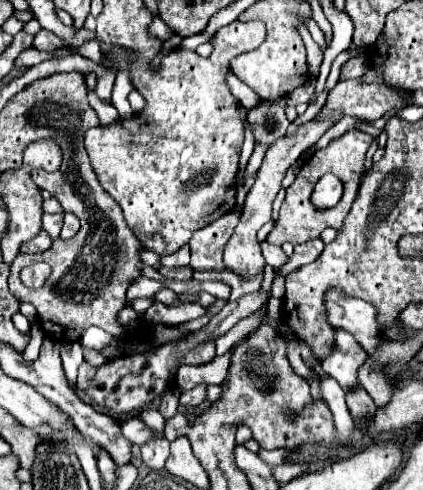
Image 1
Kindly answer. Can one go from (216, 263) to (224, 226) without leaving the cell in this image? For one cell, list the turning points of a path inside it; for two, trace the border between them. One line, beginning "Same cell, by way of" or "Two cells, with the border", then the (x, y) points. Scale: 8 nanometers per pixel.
Same cell, by way of (218, 245)

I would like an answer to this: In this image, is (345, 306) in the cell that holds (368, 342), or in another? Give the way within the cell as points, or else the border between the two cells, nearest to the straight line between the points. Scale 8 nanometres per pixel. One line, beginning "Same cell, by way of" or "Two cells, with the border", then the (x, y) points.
Same cell, by way of (361, 324)

